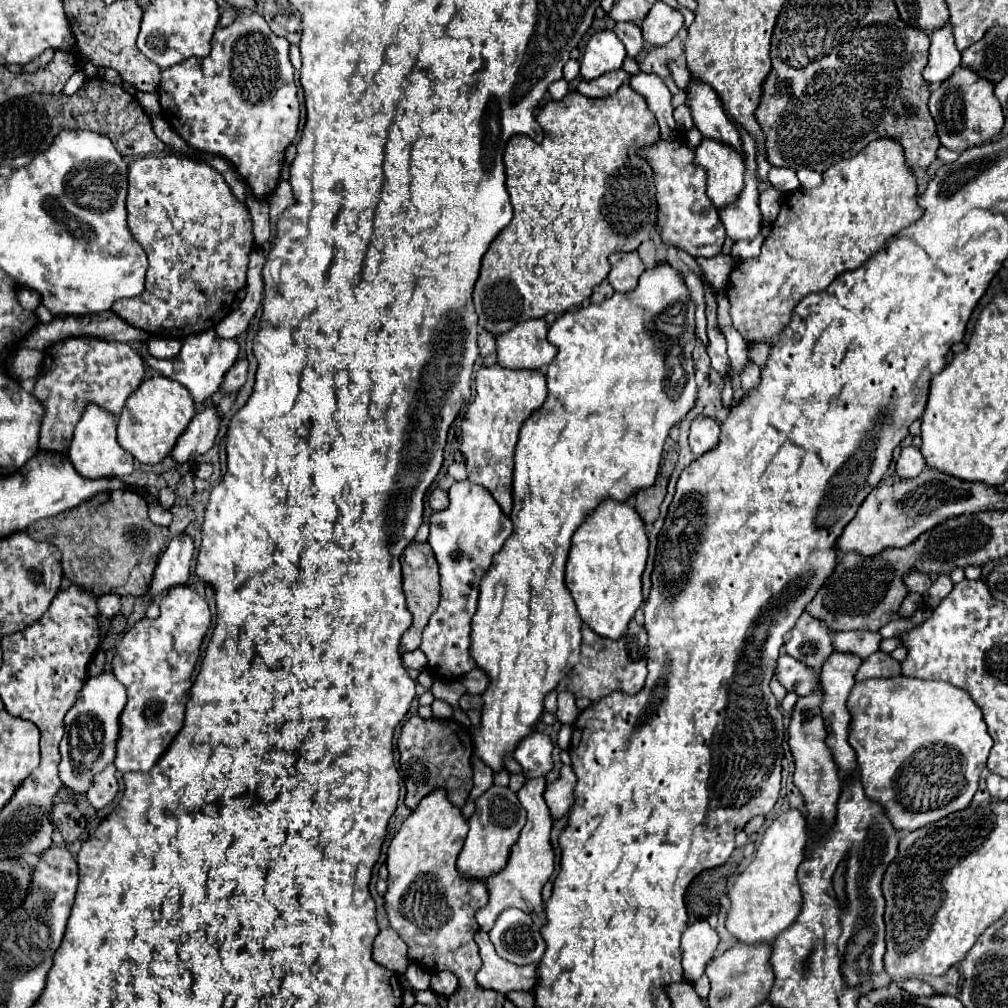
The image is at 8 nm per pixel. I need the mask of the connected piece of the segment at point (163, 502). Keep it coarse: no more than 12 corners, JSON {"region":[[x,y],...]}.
{"region":[[173,488],[159,490],[157,502],[163,510],[175,504]]}

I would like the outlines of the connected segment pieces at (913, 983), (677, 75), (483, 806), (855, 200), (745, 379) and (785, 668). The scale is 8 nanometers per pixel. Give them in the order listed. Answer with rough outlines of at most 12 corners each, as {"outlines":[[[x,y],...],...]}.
{"outlines":[[[917,978],[899,984],[915,996],[931,996],[933,988]],[[669,60],[673,82],[685,90],[691,80],[687,68],[679,68],[675,60]],[[505,786],[475,800],[457,858],[467,878],[503,870],[527,814]],[[883,138],[785,196],[727,298],[773,346],[801,298],[917,222]],[[749,362],[741,372],[745,394],[759,388],[761,368]],[[781,654],[775,674],[797,696],[809,696],[819,672]]]}

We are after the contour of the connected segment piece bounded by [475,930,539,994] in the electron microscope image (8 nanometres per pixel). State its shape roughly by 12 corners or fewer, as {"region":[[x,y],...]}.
{"region":[[479,930],[483,968],[477,982],[507,994],[533,992],[539,966],[515,966],[495,954],[489,934]]}

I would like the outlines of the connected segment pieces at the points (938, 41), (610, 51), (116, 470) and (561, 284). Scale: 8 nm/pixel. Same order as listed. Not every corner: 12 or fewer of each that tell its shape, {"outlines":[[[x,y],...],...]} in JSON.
{"outlines":[[[935,30],[923,78],[931,90],[961,62],[951,34]],[[613,30],[593,34],[581,60],[581,78],[619,70],[625,46]],[[87,404],[69,458],[87,478],[121,478],[133,456],[117,442],[117,422]],[[629,84],[505,148],[515,214],[473,304],[491,334],[581,306],[657,224]]]}

